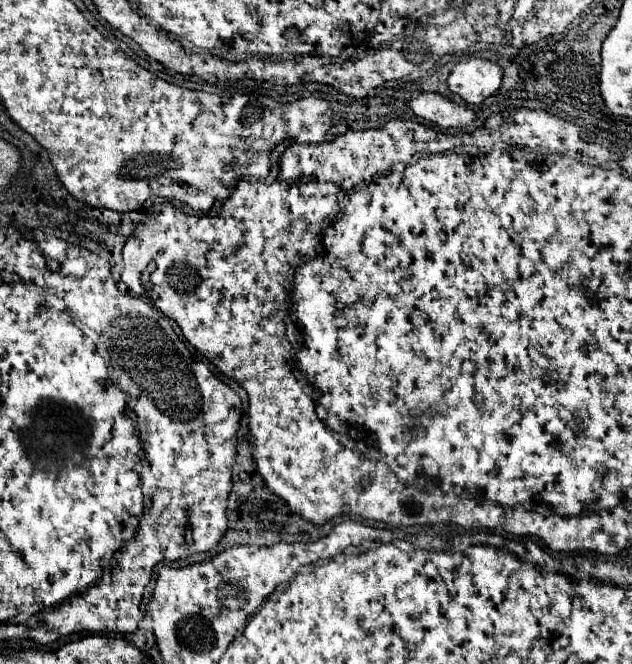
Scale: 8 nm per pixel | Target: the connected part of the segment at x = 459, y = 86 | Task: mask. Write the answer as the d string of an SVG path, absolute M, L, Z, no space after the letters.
M469 58L467 62L461 62L453 68L447 84L449 84L449 90L453 94L459 94L465 102L481 104L487 96L491 96L499 90L501 80L503 80L503 68L497 62L491 62L491 60L485 60L485 58Z

